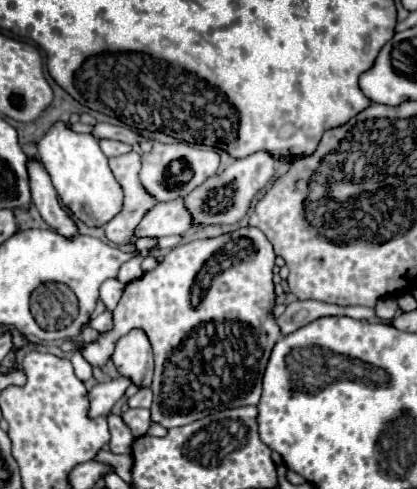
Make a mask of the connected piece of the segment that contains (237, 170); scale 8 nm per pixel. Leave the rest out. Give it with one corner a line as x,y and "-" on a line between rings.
255,152
251,156
235,160
223,174
217,174
199,188
195,188
185,202
189,204
189,212
193,212
195,224
235,224
239,222
253,200
253,196
273,178
275,174
275,158
269,152

